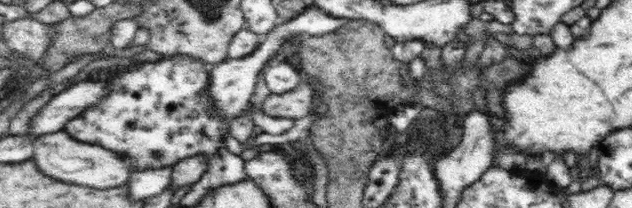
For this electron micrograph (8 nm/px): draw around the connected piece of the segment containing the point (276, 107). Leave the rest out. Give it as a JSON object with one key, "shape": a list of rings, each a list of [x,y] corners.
{"shape":[[[303,82],[294,91],[285,94],[270,94],[258,107],[264,114],[275,119],[304,118],[314,112],[314,90],[309,83]]]}

